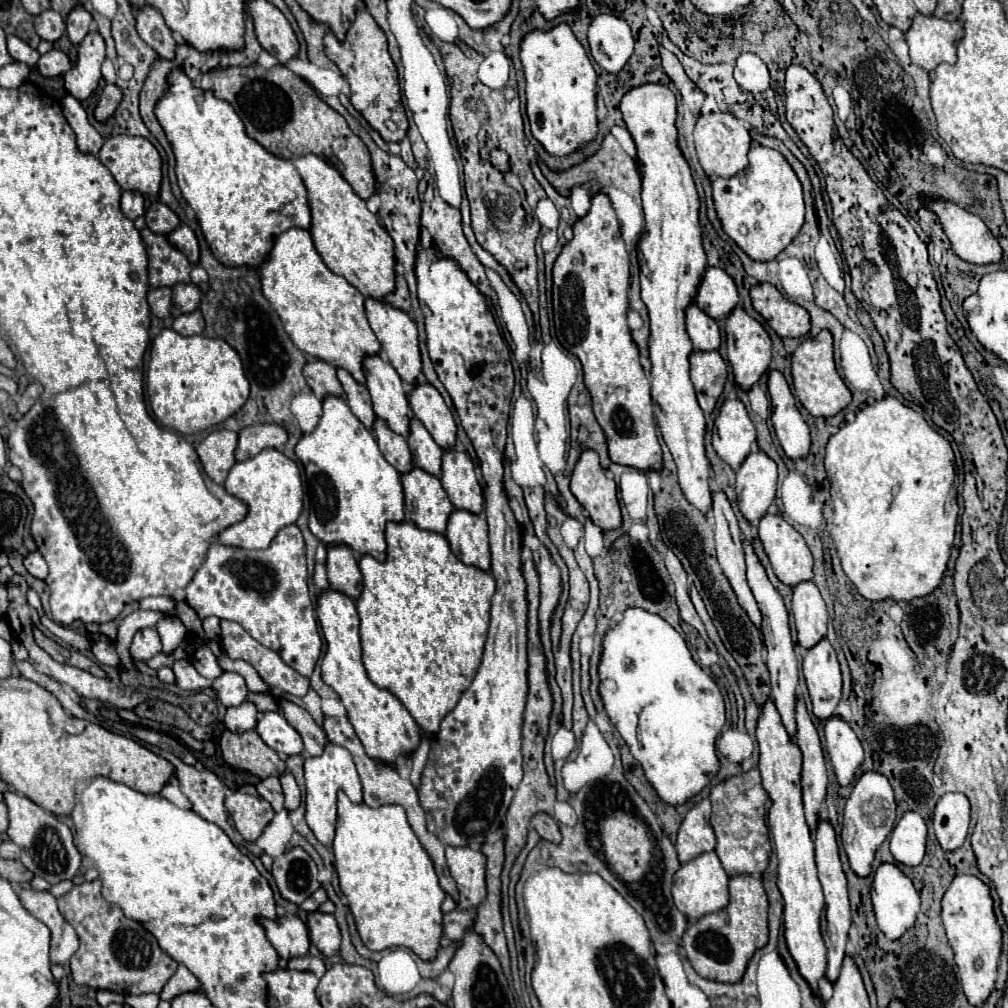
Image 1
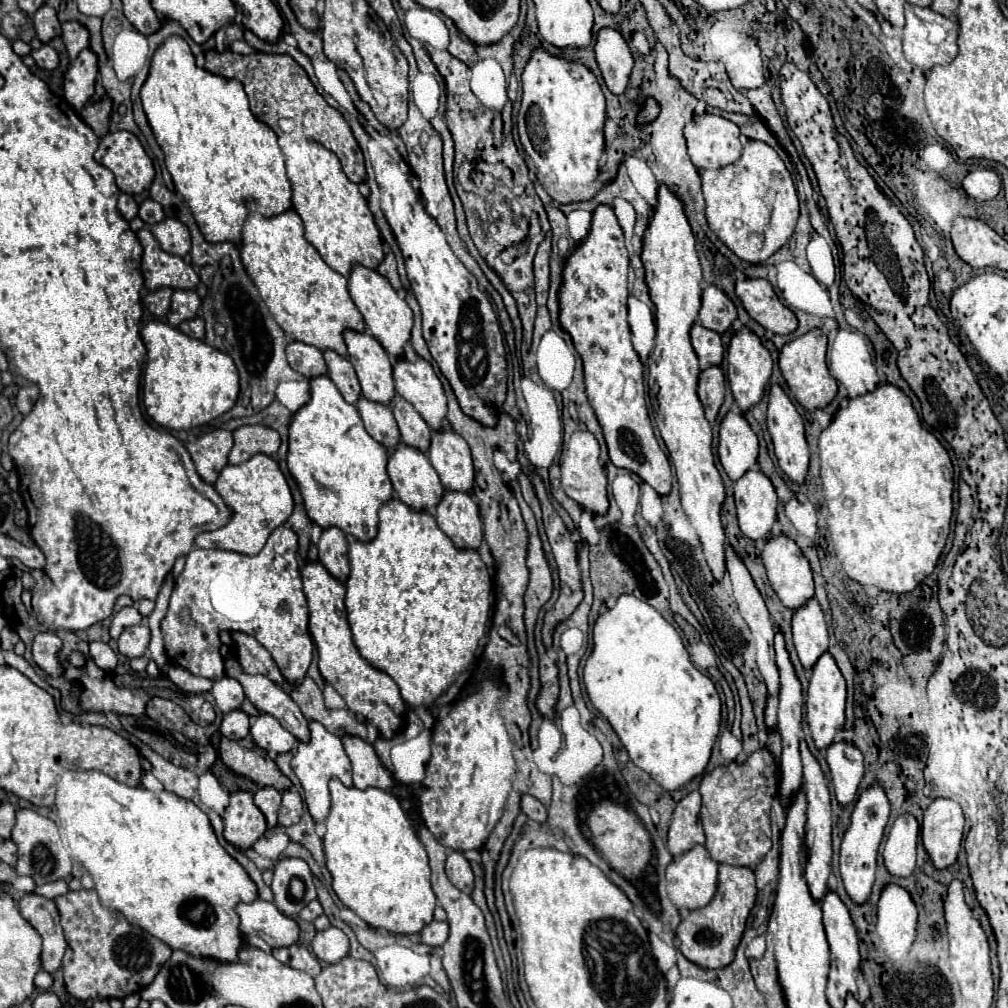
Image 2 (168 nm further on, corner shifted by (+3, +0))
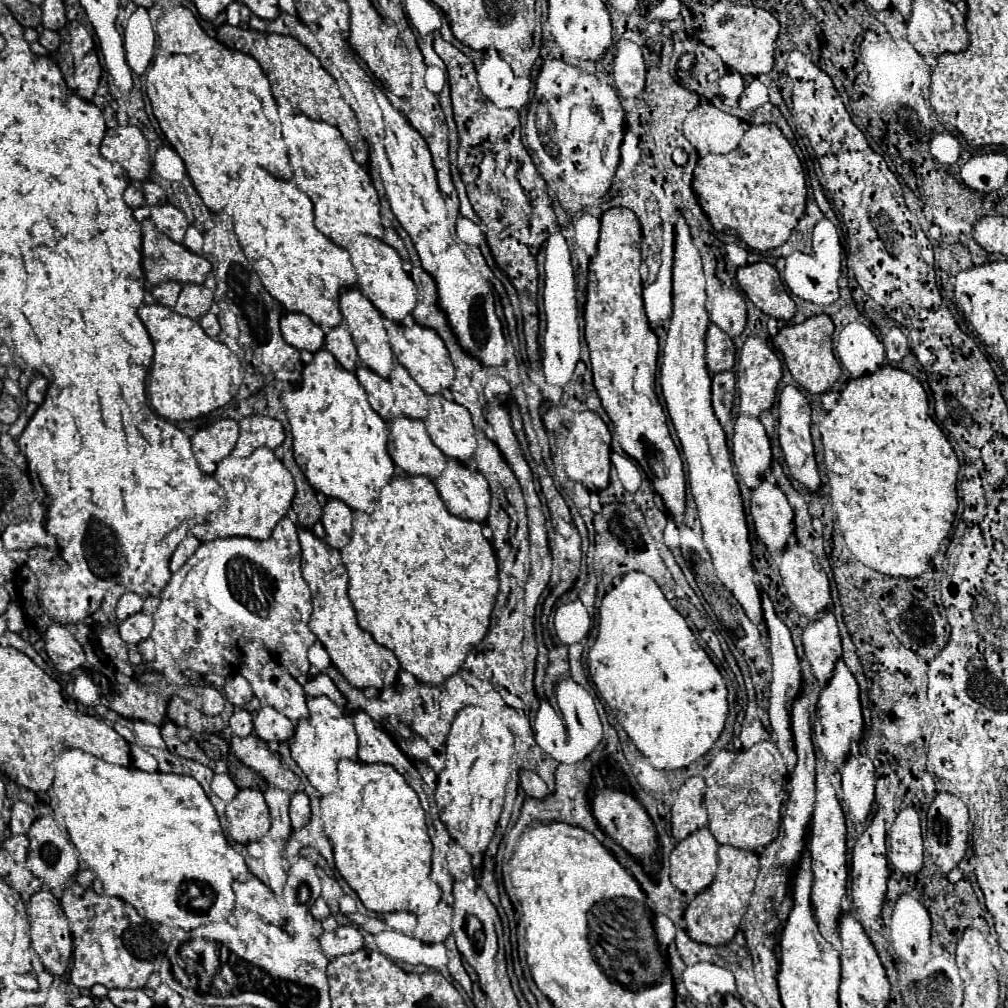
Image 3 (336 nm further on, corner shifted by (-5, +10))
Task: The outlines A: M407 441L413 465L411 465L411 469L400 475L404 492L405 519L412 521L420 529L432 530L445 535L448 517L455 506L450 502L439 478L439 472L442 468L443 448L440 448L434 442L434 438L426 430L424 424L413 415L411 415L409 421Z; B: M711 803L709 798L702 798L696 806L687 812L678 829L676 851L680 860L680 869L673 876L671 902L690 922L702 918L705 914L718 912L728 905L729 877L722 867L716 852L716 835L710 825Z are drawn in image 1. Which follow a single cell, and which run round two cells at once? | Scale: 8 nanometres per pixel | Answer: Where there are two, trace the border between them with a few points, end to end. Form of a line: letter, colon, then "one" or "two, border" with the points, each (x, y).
A: two, border (413, 465), (417, 464), (433, 475), (438, 476)
B: two, border (713, 851), (702, 851), (682, 865)

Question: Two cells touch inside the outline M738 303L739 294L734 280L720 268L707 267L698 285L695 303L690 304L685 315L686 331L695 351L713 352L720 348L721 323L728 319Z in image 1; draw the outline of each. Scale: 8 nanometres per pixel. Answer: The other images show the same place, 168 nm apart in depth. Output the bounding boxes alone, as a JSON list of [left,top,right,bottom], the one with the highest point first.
[[695,267,739,322],[685,303,722,352]]

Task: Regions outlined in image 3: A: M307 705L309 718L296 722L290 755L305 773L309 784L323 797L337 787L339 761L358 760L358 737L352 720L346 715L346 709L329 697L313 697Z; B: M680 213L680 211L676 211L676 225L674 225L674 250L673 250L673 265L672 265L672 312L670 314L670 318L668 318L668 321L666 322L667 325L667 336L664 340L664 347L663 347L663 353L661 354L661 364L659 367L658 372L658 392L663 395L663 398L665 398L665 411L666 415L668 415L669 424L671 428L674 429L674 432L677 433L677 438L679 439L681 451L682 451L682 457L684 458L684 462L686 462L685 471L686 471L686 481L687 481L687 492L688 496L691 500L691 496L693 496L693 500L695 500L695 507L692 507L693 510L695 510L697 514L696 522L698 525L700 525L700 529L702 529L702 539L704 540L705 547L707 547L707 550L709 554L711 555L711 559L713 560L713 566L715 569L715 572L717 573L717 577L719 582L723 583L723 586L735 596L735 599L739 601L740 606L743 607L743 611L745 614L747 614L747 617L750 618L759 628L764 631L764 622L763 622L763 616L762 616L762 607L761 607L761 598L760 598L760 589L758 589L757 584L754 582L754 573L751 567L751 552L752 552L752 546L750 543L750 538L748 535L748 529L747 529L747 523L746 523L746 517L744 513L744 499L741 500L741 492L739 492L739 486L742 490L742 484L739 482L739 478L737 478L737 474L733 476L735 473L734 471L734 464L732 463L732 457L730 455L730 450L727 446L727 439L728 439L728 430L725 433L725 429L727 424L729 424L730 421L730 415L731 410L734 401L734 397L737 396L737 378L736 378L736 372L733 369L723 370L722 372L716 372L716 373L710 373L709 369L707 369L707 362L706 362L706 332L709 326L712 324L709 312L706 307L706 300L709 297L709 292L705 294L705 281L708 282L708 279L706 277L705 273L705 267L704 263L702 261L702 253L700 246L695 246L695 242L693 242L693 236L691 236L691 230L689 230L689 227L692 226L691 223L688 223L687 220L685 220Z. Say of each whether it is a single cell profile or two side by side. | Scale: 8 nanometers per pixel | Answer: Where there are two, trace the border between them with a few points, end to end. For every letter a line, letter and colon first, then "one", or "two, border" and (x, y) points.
A: one
B: two, border (711, 373), (711, 404), (714, 415), (725, 426)

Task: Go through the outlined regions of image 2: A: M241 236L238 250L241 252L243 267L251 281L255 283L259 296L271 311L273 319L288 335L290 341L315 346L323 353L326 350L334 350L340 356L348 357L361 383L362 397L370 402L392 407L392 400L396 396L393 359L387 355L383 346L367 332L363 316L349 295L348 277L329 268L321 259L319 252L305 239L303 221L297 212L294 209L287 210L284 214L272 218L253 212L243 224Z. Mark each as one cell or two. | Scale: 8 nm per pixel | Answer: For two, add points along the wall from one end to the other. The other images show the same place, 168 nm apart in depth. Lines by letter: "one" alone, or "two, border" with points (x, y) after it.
A: two, border (366, 332), (347, 329), (343, 333), (348, 356)

